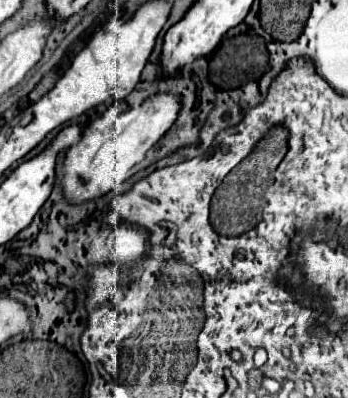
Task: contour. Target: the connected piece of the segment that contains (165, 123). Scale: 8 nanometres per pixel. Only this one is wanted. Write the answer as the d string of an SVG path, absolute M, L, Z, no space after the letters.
M158 94L152 96L150 100L142 102L139 105L127 106L124 111L118 107L118 103L124 103L124 100L115 102L110 106L100 118L96 118L84 128L82 138L78 140L76 146L72 146L66 152L66 160L64 160L64 172L66 178L62 182L64 188L64 196L70 202L84 202L84 200L92 200L96 196L108 194L112 188L116 188L118 184L122 184L130 170L140 164L146 158L146 152L162 138L162 134L168 130L168 126L172 126L172 120L176 120L176 114L180 110L180 102L176 102L176 98L172 98L172 94Z

